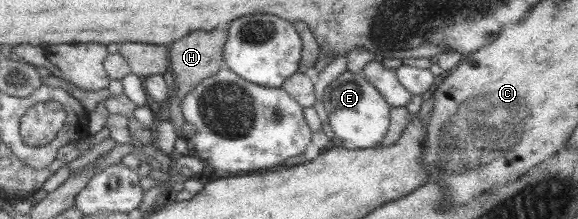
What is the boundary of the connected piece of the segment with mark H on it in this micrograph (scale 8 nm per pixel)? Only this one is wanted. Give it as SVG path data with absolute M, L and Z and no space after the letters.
M211 30L211 32L195 32L181 37L179 40L171 43L168 47L168 59L170 62L170 72L173 74L175 87L170 97L171 105L169 105L169 119L175 127L175 132L179 138L186 139L181 126L185 121L179 109L178 100L183 98L185 94L189 94L196 84L201 80L215 74L224 66L223 47L226 41L226 30Z

